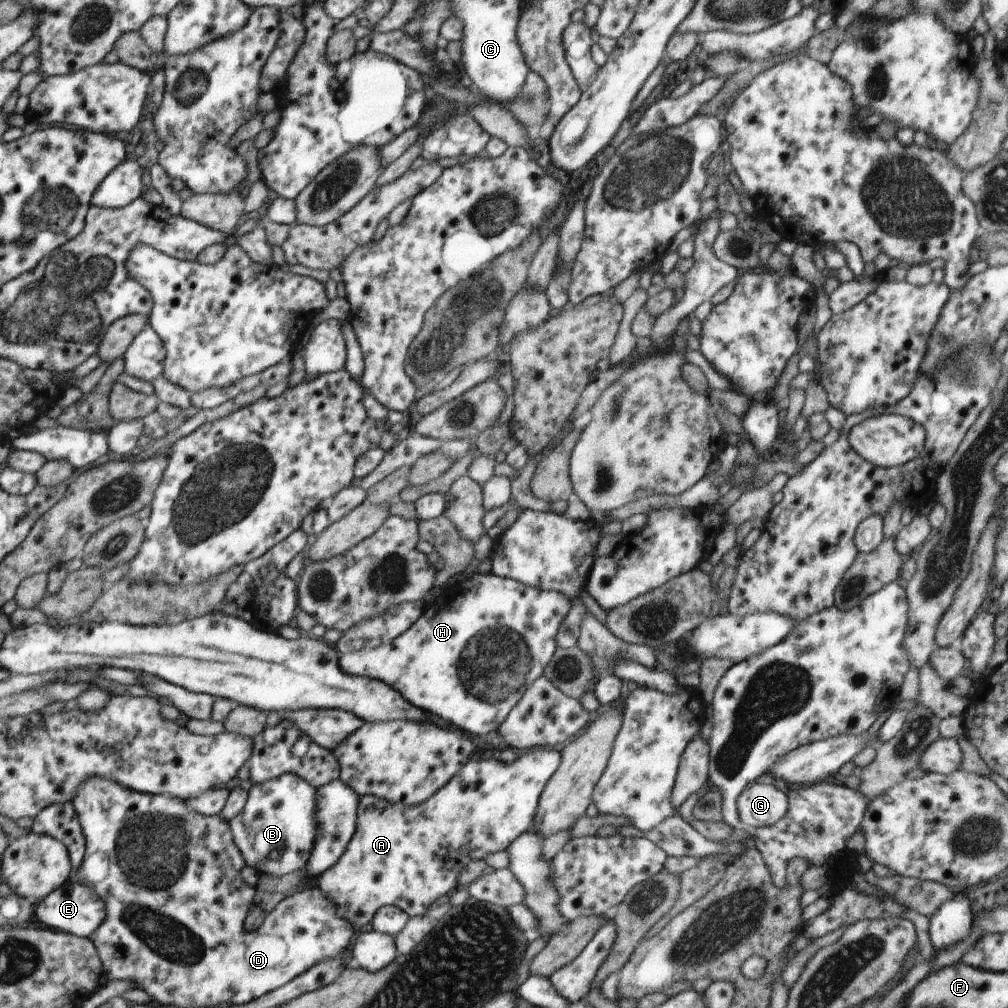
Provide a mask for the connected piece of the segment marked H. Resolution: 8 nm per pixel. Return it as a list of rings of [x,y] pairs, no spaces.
[[[475,573],[473,576],[466,577],[453,586],[444,587],[436,599],[426,603],[426,608],[420,618],[418,618],[418,621],[414,622],[409,630],[406,630],[400,637],[394,639],[393,642],[382,644],[376,649],[361,649],[352,653],[340,654],[339,666],[347,674],[380,680],[388,684],[393,690],[396,690],[407,702],[416,706],[420,711],[432,712],[432,714],[436,714],[442,720],[450,722],[454,727],[466,733],[482,737],[492,731],[496,731],[500,727],[500,724],[505,722],[512,708],[520,701],[520,697],[524,695],[527,686],[532,685],[539,677],[543,676],[544,670],[558,648],[557,633],[572,608],[573,601],[566,594],[554,591],[553,589],[544,591],[535,587],[522,585],[520,582],[515,582],[507,577],[498,577],[493,573]]]

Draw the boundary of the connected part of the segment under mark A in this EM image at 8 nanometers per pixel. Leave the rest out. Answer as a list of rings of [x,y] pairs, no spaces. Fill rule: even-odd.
[[[535,747],[519,753],[519,758],[511,764],[505,764],[502,760],[478,760],[470,759],[468,763],[452,778],[437,794],[434,794],[428,801],[414,807],[406,807],[405,805],[393,804],[384,799],[376,798],[376,796],[364,796],[360,800],[358,810],[356,833],[353,835],[352,841],[348,844],[346,851],[332,869],[325,871],[318,876],[319,887],[321,892],[337,906],[339,913],[343,915],[350,923],[355,926],[355,930],[365,930],[370,927],[371,921],[374,919],[376,912],[387,905],[393,905],[404,910],[408,917],[422,917],[427,912],[427,909],[438,898],[450,895],[460,886],[460,876],[463,872],[463,864],[467,860],[485,859],[489,854],[494,854],[499,851],[507,850],[511,843],[518,836],[524,835],[533,824],[539,796],[544,791],[546,784],[550,778],[556,773],[561,762],[561,752],[558,750],[544,750],[544,748]]]

